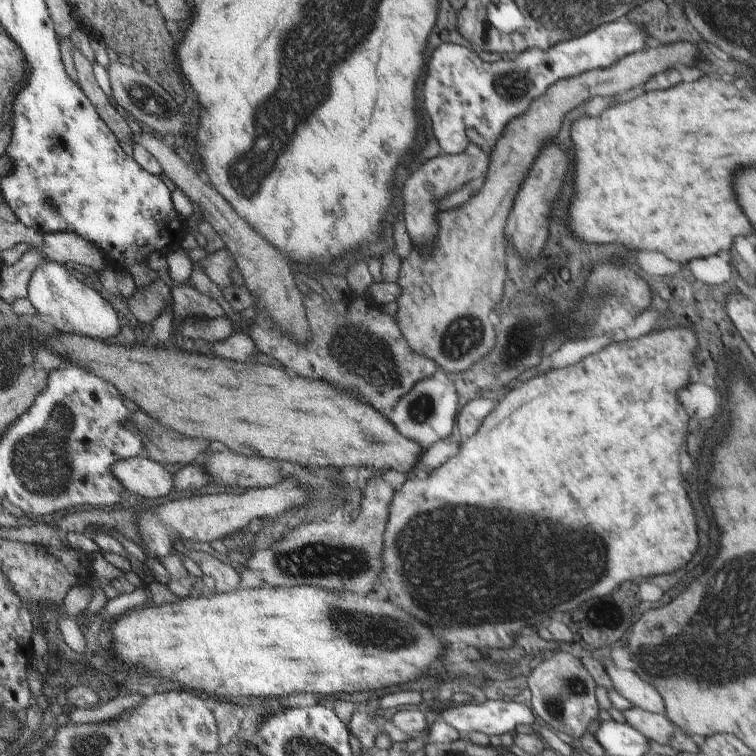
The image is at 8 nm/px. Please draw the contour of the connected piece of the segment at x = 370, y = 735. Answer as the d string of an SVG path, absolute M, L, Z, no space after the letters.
M380 710L374 712L373 715L365 711L355 712L348 721L348 730L357 740L358 746L366 750L374 746L374 740L379 734L385 734L392 743L407 741L414 737L396 728Z

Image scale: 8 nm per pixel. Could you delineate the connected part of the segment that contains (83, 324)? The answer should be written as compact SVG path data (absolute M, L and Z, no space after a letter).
M54 259L40 265L29 284L29 298L39 314L60 332L83 334L92 338L114 338L122 330L122 322L112 302L104 298L91 282L82 281L70 266Z

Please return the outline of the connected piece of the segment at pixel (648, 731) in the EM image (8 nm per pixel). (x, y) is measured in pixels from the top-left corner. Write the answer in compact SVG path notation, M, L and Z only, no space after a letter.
M633 707L623 711L626 723L632 725L634 730L645 735L652 742L668 745L675 727L661 713L651 713L638 707Z

